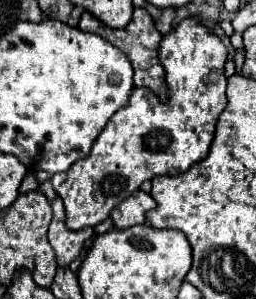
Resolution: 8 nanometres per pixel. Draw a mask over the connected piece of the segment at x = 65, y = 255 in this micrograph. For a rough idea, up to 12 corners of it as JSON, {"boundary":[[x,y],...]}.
{"boundary":[[52,199],[48,241],[58,265],[68,267],[80,255],[90,227],[70,231],[64,225],[64,205]]}

